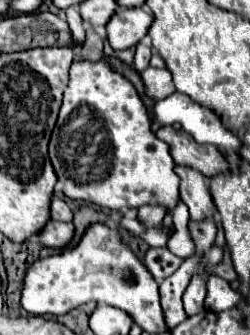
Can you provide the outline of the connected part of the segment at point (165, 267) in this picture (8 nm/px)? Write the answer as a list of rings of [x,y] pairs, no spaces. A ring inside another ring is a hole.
[[[150,248],[144,258],[144,264],[150,270],[150,274],[154,276],[154,280],[160,282],[166,276],[174,274],[180,268],[182,260],[178,256],[174,256],[168,248]]]

